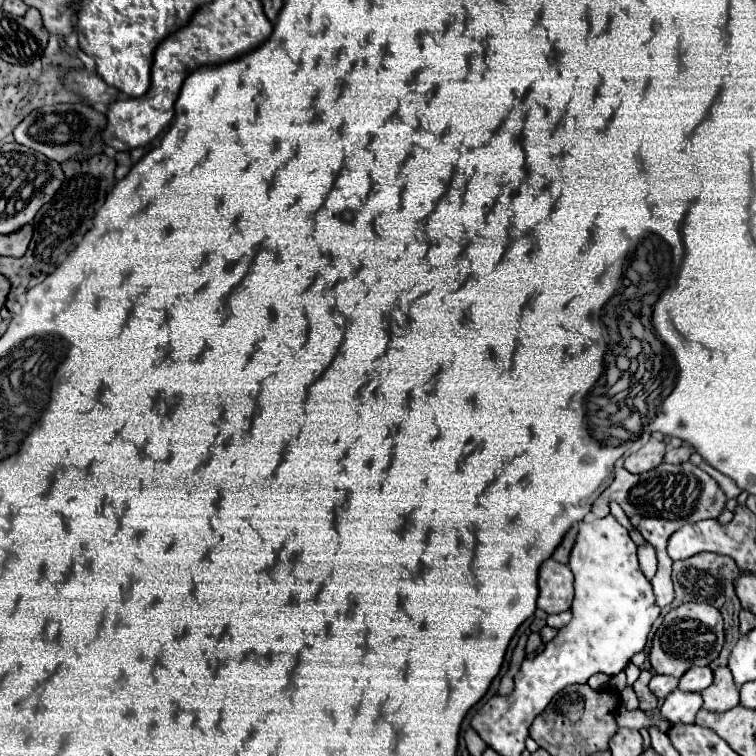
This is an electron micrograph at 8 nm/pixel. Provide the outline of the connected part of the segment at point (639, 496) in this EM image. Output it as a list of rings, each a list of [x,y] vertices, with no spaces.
[[[692,462],[684,464],[660,464],[658,468],[642,474],[632,474],[626,468],[616,468],[614,482],[600,494],[600,498],[592,504],[592,512],[596,518],[608,516],[608,502],[618,502],[638,532],[654,546],[658,556],[658,572],[652,578],[652,588],[656,596],[656,604],[664,608],[674,600],[674,588],[670,580],[672,572],[672,558],[666,554],[668,538],[682,526],[694,524],[706,518],[718,518],[720,510],[726,504],[726,494],[718,486],[718,482],[694,466]]]

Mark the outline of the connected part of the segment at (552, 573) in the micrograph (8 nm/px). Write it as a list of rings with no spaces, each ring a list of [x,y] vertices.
[[[548,558],[540,566],[538,588],[540,588],[538,608],[542,608],[548,614],[560,614],[568,610],[574,600],[572,572],[566,564],[556,562],[554,558]]]

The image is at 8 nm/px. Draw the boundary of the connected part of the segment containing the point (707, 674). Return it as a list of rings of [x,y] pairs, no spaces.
[[[708,666],[704,668],[690,668],[682,678],[678,688],[686,692],[700,692],[712,684],[712,670]]]

